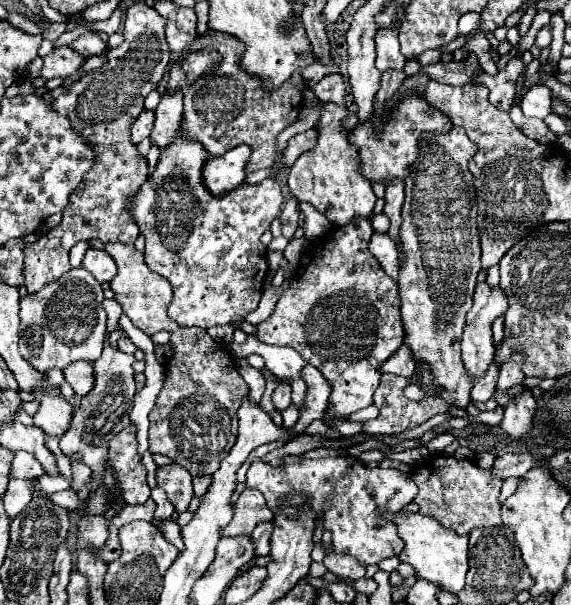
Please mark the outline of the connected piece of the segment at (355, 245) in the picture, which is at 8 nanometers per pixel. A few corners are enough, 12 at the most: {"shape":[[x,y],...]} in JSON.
{"shape":[[371,221],[301,255],[257,339],[331,385],[325,423],[373,405],[403,345]]}

